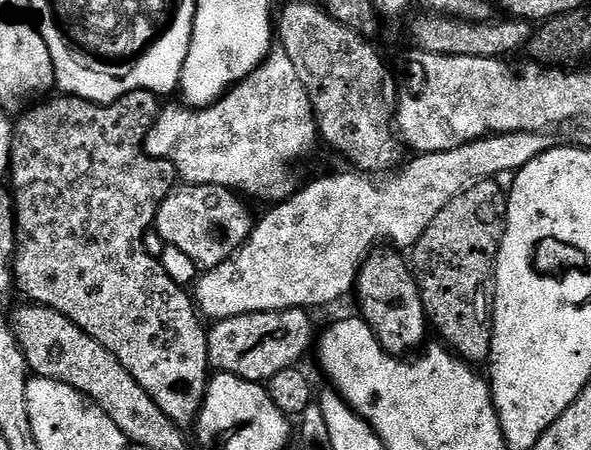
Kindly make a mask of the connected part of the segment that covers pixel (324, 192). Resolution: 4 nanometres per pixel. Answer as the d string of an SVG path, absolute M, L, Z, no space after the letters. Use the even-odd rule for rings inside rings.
M532 132L492 134L489 138L478 138L475 142L469 142L460 148L452 148L448 152L418 154L414 156L414 159L412 159L410 163L407 161L401 168L395 169L385 176L371 176L365 172L353 172L354 174L330 174L327 178L318 178L315 182L308 183L303 190L295 189L285 200L271 205L274 207L272 207L263 218L259 217L257 221L255 221L254 230L250 234L250 238L247 242L242 245L232 257L228 260L224 260L224 264L220 264L216 268L205 271L205 273L199 277L198 281L195 282L192 287L194 305L199 315L206 320L235 318L241 314L259 314L260 312L268 312L269 310L301 310L303 308L311 308L310 306L330 306L333 302L340 301L353 286L355 289L356 283L360 278L362 264L365 262L367 256L375 249L376 244L389 244L394 248L403 248L402 246L412 248L420 240L420 236L424 236L428 224L432 224L432 220L436 220L436 216L440 216L440 212L444 212L444 208L448 208L448 204L452 204L452 200L456 200L456 196L463 194L471 184L486 179L498 180L501 179L501 174L510 176L522 170L531 160L539 158L545 150L549 150L555 145L554 136L555 135L550 132L543 132L541 134L533 134ZM294 212L302 212L302 238L298 238L298 236L292 232L292 230L294 230L294 224L300 222L298 218L294 218Z

